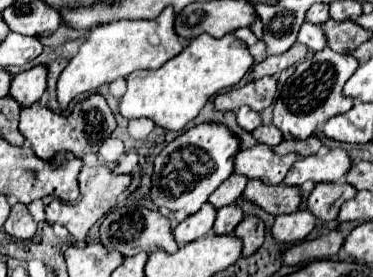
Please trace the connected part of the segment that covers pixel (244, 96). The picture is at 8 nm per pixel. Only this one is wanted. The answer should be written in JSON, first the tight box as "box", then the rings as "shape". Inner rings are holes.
{"box":[213,76,277,112],"shape":[[[265,76],[253,82],[247,82],[241,88],[233,88],[227,90],[225,94],[219,94],[213,100],[215,110],[225,112],[225,110],[237,110],[241,106],[249,106],[255,112],[261,112],[263,108],[267,108],[277,92],[277,80],[273,76]]]}

